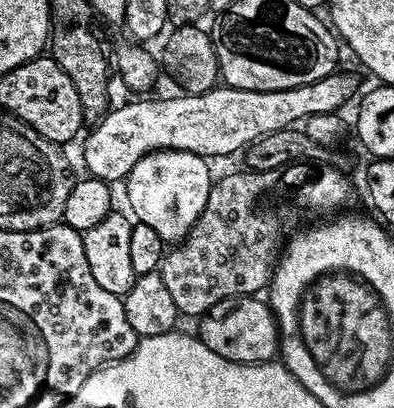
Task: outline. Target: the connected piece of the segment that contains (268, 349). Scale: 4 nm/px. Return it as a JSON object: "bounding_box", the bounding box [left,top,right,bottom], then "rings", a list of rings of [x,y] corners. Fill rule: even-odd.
{"bounding_box":[197,296,279,365],"rings":[[[258,296],[230,297],[213,306],[208,313],[198,318],[197,336],[209,347],[217,351],[227,361],[242,365],[262,365],[276,360],[279,353],[279,324],[270,304]]]}

